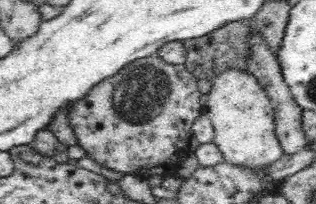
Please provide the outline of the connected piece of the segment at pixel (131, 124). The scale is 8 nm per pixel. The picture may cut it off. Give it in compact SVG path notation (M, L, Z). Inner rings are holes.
M154 55L128 63L116 75L94 85L85 97L74 102L69 116L79 145L92 160L118 173L154 174L168 167L176 167L182 159L180 155L186 153L188 140L192 138L193 123L204 113L200 103L201 95L196 78L186 69L185 64L172 65Z

